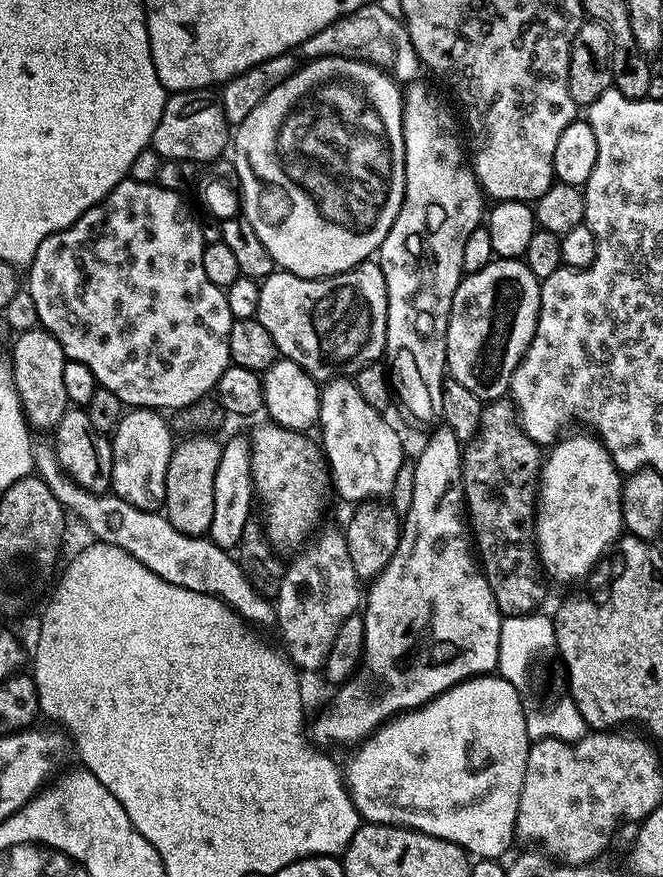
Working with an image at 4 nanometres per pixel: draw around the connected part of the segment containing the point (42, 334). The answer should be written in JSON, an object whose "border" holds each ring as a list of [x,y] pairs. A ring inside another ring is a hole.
{"border":[[[39,326],[21,331],[15,338],[10,371],[16,392],[20,395],[21,407],[33,427],[55,429],[56,423],[70,406],[62,378],[66,359],[62,346],[45,328]]]}

